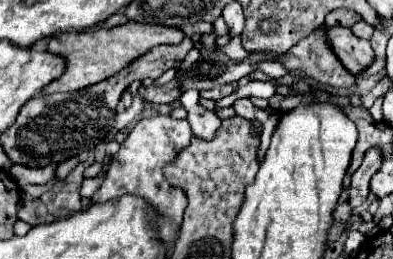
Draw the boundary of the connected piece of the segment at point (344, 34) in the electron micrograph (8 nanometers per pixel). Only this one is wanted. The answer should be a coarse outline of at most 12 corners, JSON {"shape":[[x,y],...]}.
{"shape":[[328,27],[334,53],[352,75],[372,65],[374,51],[350,29]]}

